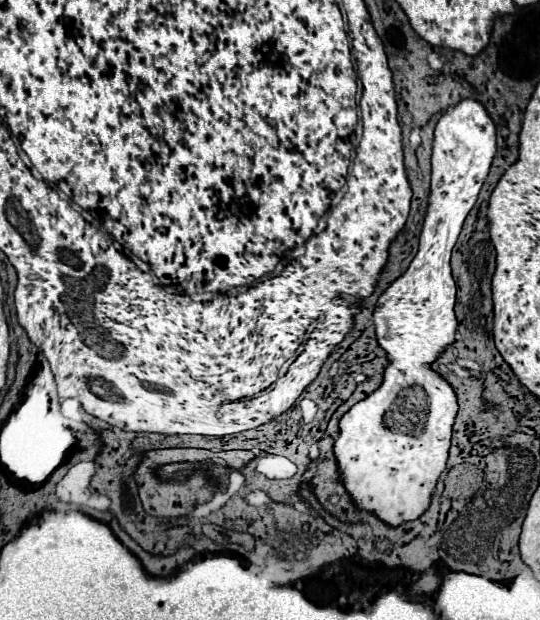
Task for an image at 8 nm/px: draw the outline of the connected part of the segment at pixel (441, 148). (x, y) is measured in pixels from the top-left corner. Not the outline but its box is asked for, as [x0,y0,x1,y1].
[333,100,495,528]

